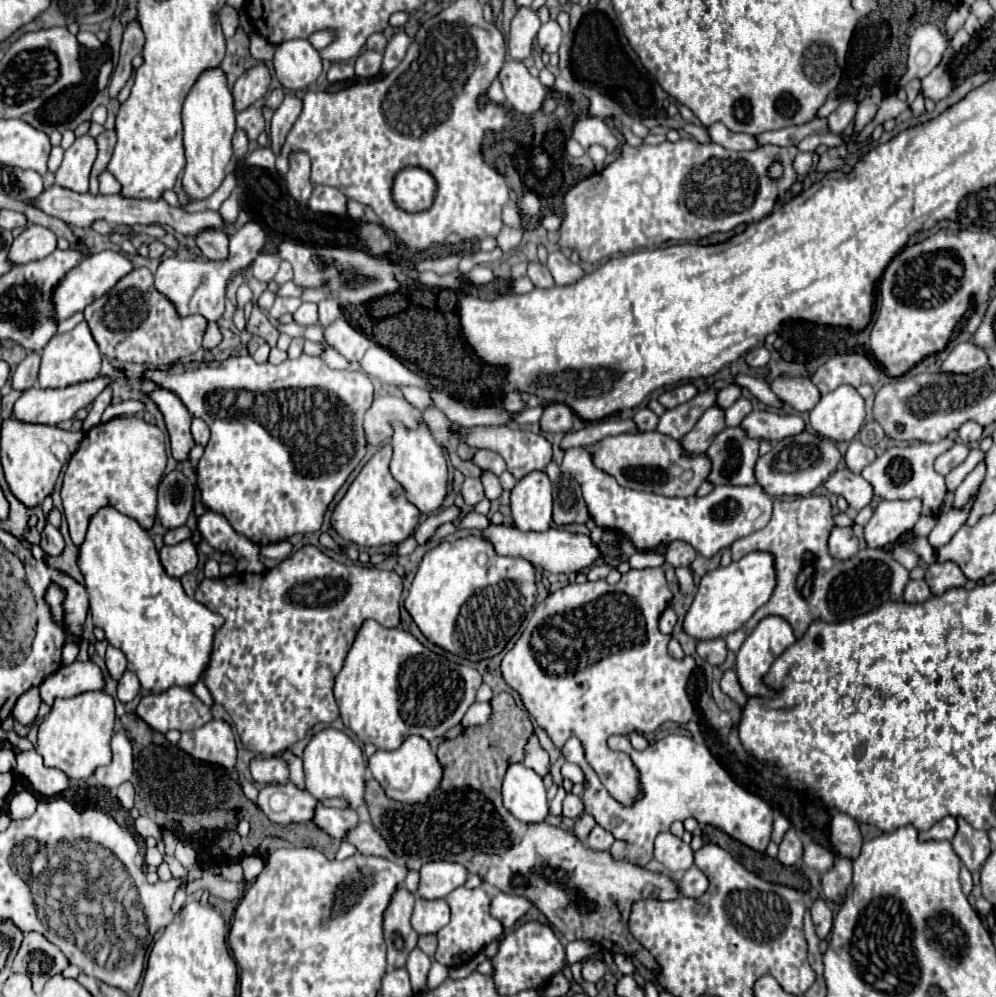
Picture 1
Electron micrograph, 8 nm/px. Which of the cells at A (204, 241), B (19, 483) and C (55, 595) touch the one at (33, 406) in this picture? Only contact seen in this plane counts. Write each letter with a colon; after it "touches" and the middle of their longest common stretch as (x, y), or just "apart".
A: apart
B: touches (32, 424)
C: apart

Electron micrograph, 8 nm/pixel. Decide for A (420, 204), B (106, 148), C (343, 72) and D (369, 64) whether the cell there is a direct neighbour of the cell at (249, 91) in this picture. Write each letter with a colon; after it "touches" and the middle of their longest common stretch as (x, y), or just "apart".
A: apart
B: apart
C: apart
D: apart

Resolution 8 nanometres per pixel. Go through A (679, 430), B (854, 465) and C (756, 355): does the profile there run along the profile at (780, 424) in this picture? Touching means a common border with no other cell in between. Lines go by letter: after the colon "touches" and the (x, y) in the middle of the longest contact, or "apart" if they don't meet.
A: apart
B: apart
C: apart

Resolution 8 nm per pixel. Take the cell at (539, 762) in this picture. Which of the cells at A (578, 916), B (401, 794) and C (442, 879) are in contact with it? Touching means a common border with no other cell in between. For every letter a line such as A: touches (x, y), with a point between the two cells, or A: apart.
A: touches (525, 747)
B: apart
C: apart

